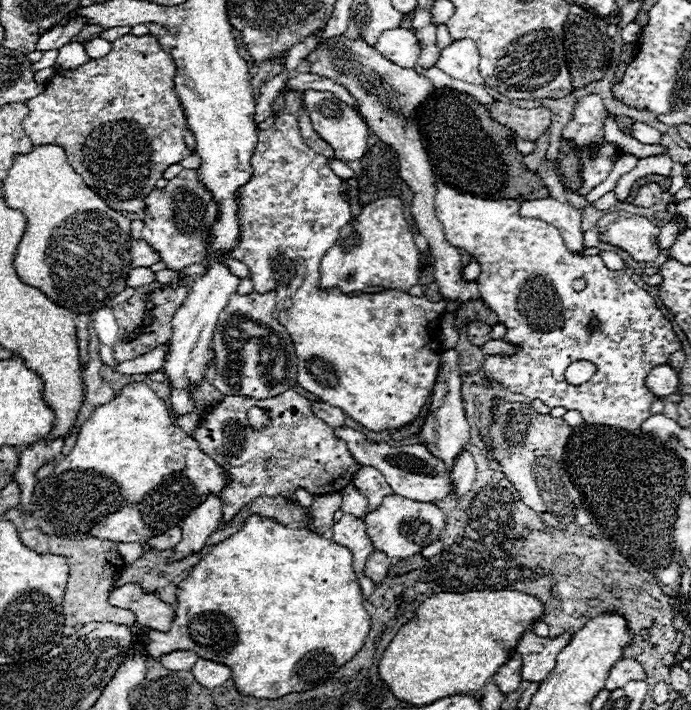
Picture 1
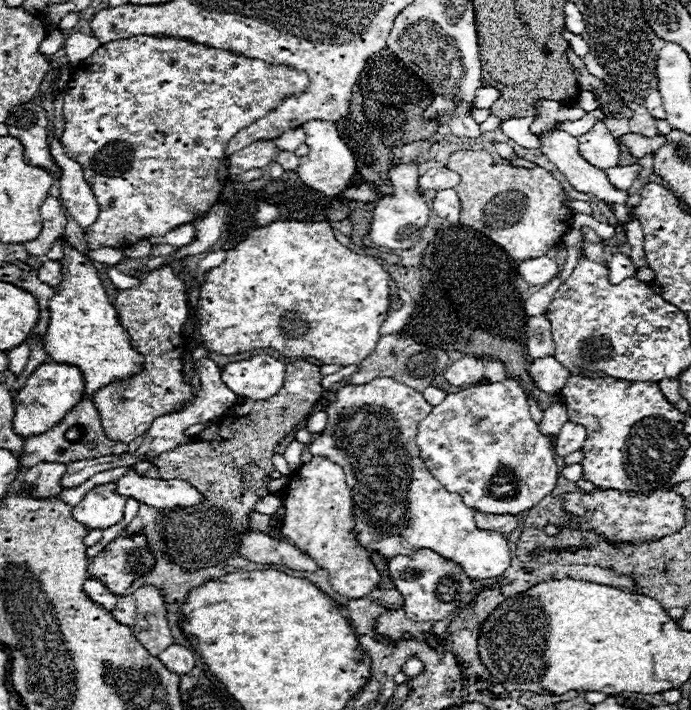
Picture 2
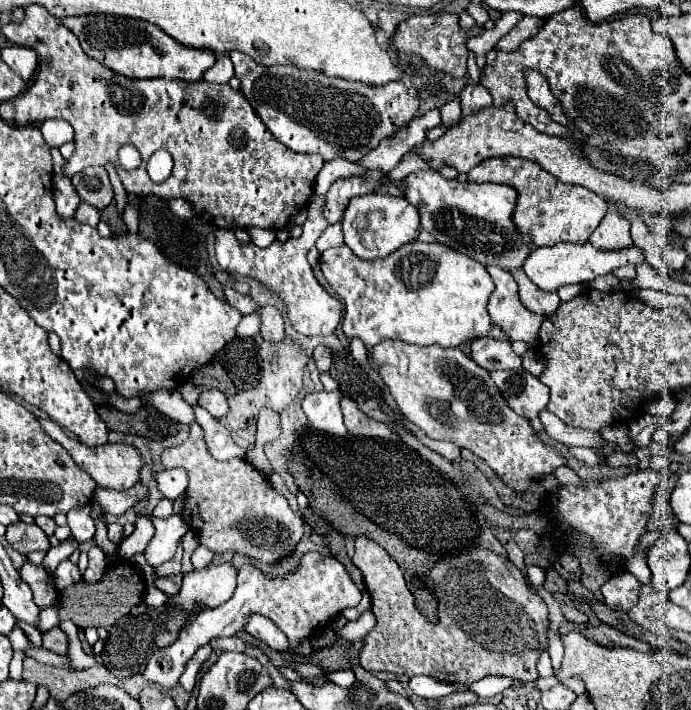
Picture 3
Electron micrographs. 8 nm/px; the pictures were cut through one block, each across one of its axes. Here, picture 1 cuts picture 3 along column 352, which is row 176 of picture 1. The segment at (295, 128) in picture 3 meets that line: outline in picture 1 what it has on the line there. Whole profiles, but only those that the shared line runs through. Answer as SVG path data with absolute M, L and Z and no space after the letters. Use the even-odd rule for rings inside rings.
M126 34L114 42L112 52L104 58L90 60L74 70L56 72L54 80L50 80L50 86L46 86L38 98L26 102L30 116L22 126L26 128L26 134L34 146L62 146L70 166L114 210L138 212L144 208L144 198L156 188L156 180L162 178L164 170L192 154L184 144L186 116L174 92L174 72L176 66L172 58L162 52L152 34Z

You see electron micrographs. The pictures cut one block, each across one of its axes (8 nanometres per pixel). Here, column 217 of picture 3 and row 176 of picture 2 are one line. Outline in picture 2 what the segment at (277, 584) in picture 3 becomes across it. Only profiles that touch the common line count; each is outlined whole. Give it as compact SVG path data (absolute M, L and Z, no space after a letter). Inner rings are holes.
M616 166L608 168L606 176L614 188L628 190L632 182L638 178L638 172L640 172L640 166Z

